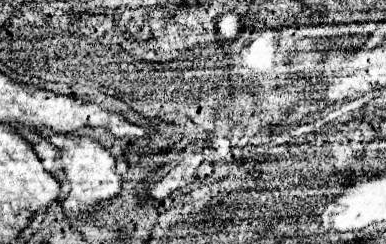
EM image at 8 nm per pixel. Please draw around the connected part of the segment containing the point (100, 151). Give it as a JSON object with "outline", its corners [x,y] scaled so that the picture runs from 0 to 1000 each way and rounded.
{"outline":[[[179,549],[168,574],[168,598],[158,615],[158,656],[163,656],[163,705],[168,738],[179,762],[174,803],[163,811],[163,869],[179,893],[194,893],[205,877],[220,877],[236,861],[241,836],[262,820],[288,820],[308,795],[313,779],[313,721],[298,705],[298,648],[288,623],[246,566],[236,557],[189,557]]]}

